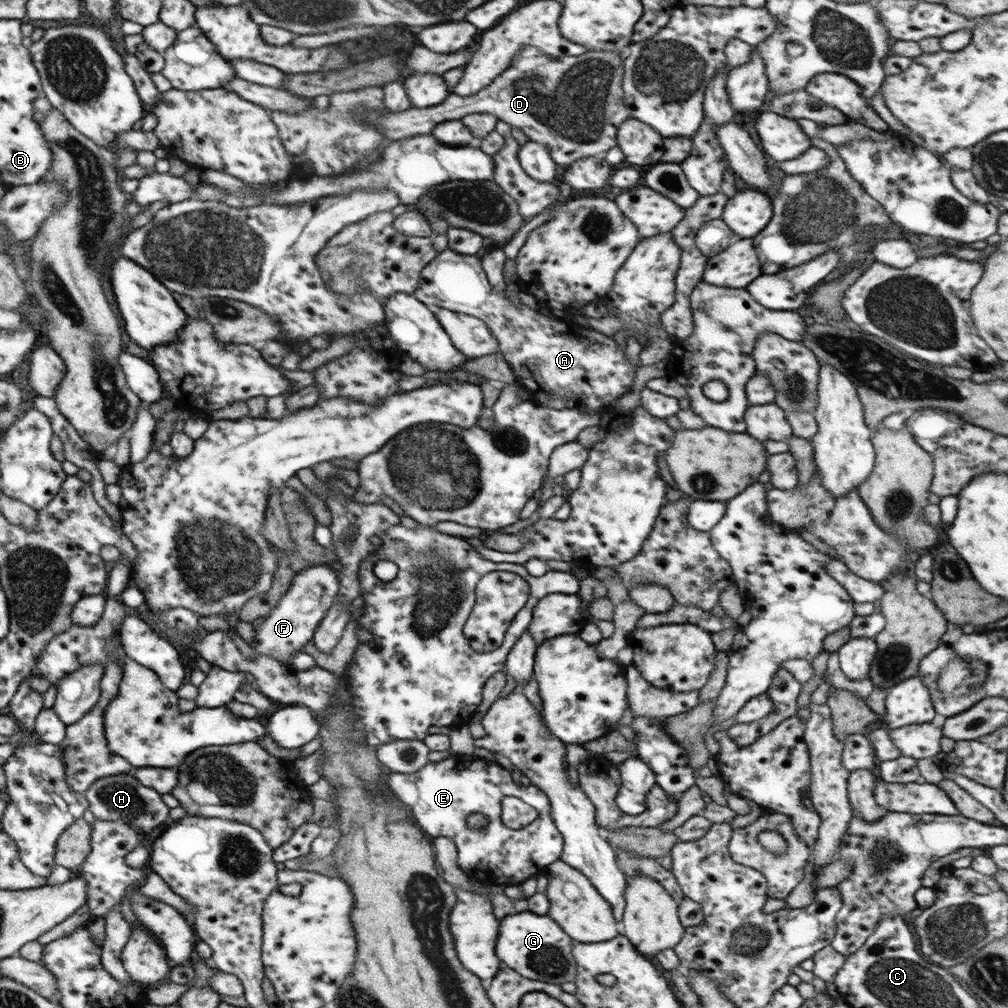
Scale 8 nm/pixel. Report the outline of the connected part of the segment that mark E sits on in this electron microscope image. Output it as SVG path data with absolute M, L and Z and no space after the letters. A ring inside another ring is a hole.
M453 754L440 762L427 762L415 773L387 774L385 786L389 786L389 792L401 804L407 806L415 824L429 838L444 837L450 839L456 848L456 865L469 879L479 881L487 887L498 889L505 884L507 886L520 884L527 878L536 878L537 875L543 874L547 866L557 861L562 853L563 838L550 818L550 804L545 793L531 783L527 786L513 783L510 772L495 762L487 764L471 755ZM504 796L514 796L521 799L521 802L532 806L537 811L537 816L527 826L523 826L519 830L511 830L507 826L503 826L500 821L500 802ZM469 812L483 814L487 819L487 825L481 829L468 829L465 825L465 817Z

